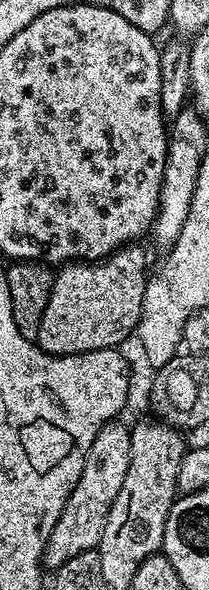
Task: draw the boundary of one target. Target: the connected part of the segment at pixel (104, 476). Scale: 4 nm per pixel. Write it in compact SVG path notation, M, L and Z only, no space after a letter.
M116 419L101 427L97 439L93 439L93 447L89 447L85 455L81 479L77 479L77 487L73 487L43 552L43 563L48 570L60 569L73 555L81 555L99 544L105 531L105 519L109 519L109 507L113 507L113 499L117 499L117 491L121 491L121 483L125 483L125 471L129 471L131 430L121 422Z

